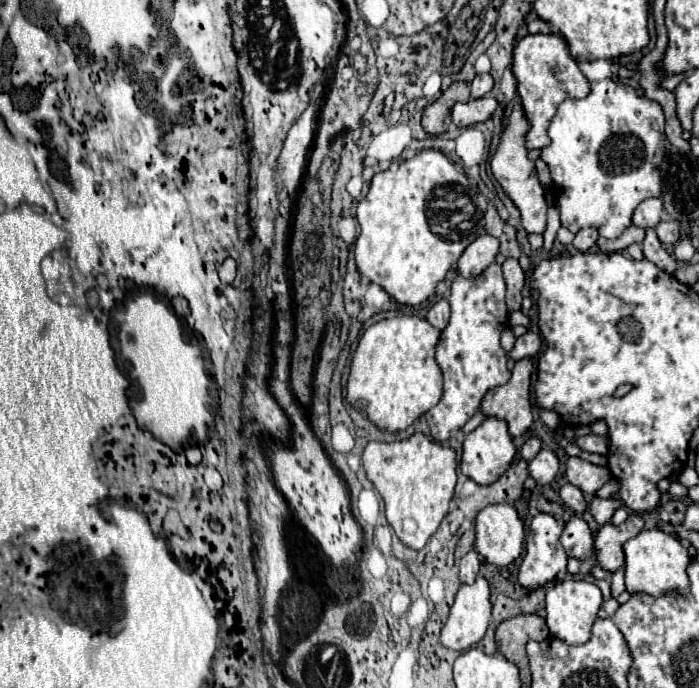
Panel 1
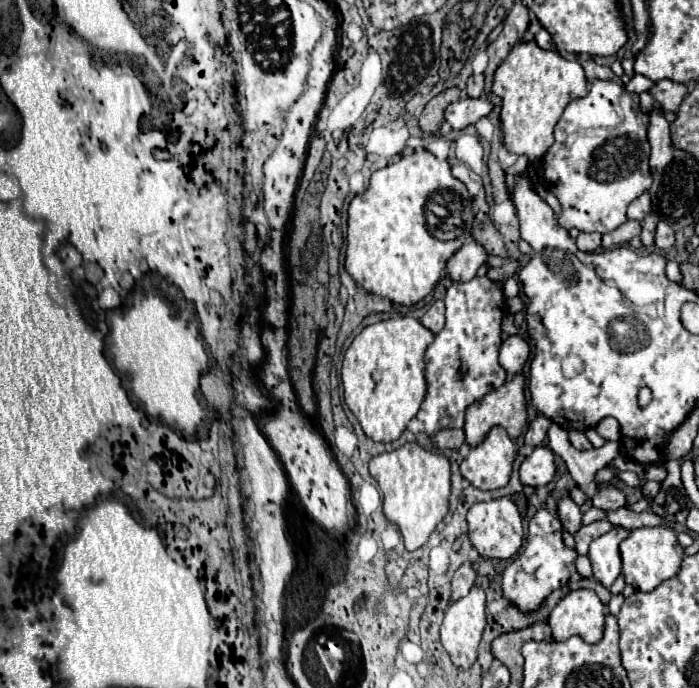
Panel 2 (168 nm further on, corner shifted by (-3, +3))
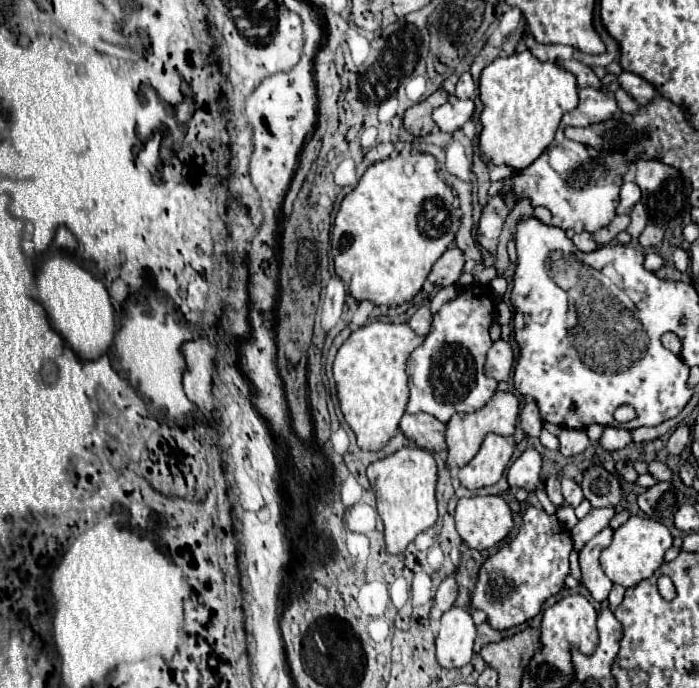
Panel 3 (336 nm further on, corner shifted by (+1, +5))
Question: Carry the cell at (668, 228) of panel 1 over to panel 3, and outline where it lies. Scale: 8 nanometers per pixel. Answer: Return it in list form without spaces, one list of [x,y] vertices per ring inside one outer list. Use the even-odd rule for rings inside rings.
[[[648,224],[648,226],[644,228],[644,232],[638,236],[638,242],[640,242],[640,246],[644,246],[644,248],[654,248],[662,238],[664,238],[664,230],[660,230],[658,226]]]

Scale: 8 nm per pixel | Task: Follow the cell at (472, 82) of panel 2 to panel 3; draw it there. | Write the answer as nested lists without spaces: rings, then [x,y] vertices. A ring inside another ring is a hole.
[[[464,72],[460,76],[460,80],[458,80],[458,84],[456,84],[456,92],[454,94],[458,98],[474,98],[474,92],[476,92],[476,86],[472,82],[472,76],[470,76],[470,72]]]

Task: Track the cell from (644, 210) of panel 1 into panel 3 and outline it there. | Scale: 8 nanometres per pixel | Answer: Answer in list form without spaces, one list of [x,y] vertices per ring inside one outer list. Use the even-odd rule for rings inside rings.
[[[624,180],[622,182],[622,190],[620,190],[620,204],[616,208],[616,214],[630,214],[632,206],[640,200],[640,188],[630,182],[630,180]]]

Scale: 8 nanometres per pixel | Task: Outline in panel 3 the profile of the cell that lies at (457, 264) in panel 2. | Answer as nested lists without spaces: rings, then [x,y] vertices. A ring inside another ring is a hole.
[[[450,246],[438,260],[436,264],[432,266],[430,270],[430,276],[428,280],[434,284],[434,286],[450,286],[450,284],[456,284],[460,274],[462,274],[462,266],[464,266],[464,254],[456,248],[456,246]]]

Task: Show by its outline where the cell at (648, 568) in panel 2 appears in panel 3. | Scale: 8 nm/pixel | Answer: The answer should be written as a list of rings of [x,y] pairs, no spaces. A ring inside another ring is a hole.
[[[630,516],[622,526],[614,530],[612,542],[600,554],[600,564],[612,582],[630,588],[636,586],[640,580],[650,578],[654,570],[662,566],[662,556],[670,546],[672,546],[672,534],[664,524],[650,518]]]

